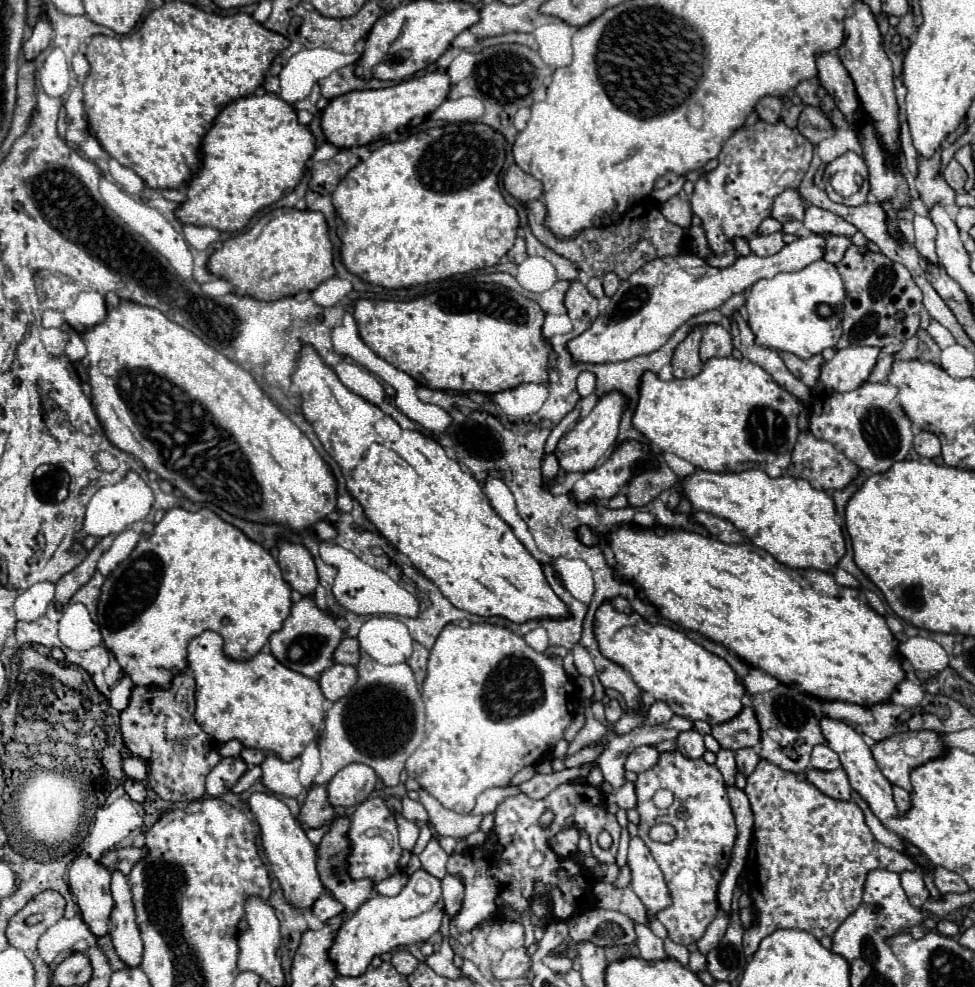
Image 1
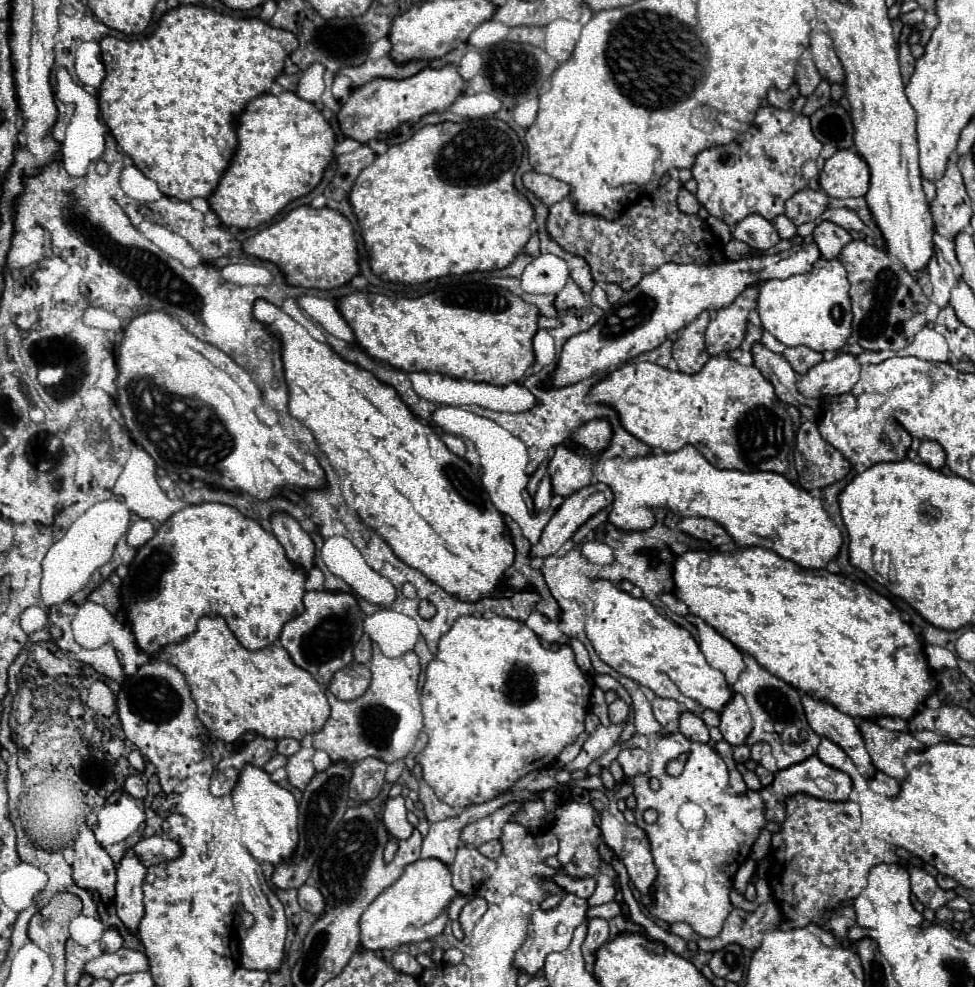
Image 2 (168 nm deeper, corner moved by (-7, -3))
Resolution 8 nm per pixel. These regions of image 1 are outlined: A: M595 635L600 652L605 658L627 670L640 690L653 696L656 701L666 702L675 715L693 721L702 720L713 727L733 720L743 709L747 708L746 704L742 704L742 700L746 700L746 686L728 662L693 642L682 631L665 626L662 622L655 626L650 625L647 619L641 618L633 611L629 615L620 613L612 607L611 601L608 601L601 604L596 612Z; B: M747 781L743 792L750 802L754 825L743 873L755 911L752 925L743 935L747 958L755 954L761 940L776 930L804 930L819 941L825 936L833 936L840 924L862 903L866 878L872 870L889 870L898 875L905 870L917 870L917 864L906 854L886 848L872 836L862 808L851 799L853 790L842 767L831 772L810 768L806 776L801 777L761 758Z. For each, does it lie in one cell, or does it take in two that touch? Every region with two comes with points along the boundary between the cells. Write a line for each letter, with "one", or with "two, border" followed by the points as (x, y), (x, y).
A: one
B: two, border (805, 776), (827, 795), (837, 799), (850, 799)

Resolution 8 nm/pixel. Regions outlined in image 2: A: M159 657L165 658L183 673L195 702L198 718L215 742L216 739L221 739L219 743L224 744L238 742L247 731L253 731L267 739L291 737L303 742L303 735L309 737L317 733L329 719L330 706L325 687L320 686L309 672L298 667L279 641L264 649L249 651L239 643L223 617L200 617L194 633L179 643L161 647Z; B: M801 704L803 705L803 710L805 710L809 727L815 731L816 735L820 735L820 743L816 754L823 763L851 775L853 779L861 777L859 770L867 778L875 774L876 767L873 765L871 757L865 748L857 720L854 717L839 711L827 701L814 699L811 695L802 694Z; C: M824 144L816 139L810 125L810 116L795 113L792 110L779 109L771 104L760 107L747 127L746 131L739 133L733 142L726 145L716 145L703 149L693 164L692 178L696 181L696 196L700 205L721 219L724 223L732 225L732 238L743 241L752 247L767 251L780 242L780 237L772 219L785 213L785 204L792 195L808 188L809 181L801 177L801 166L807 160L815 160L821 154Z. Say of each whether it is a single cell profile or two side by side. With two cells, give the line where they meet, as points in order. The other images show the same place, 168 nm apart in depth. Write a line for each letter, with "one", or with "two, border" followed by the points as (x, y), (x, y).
A: one
B: two, border (820, 738), (824, 736), (832, 740), (848, 756), (858, 770)
C: two, border (771, 222), (761, 214), (751, 212), (732, 225)

